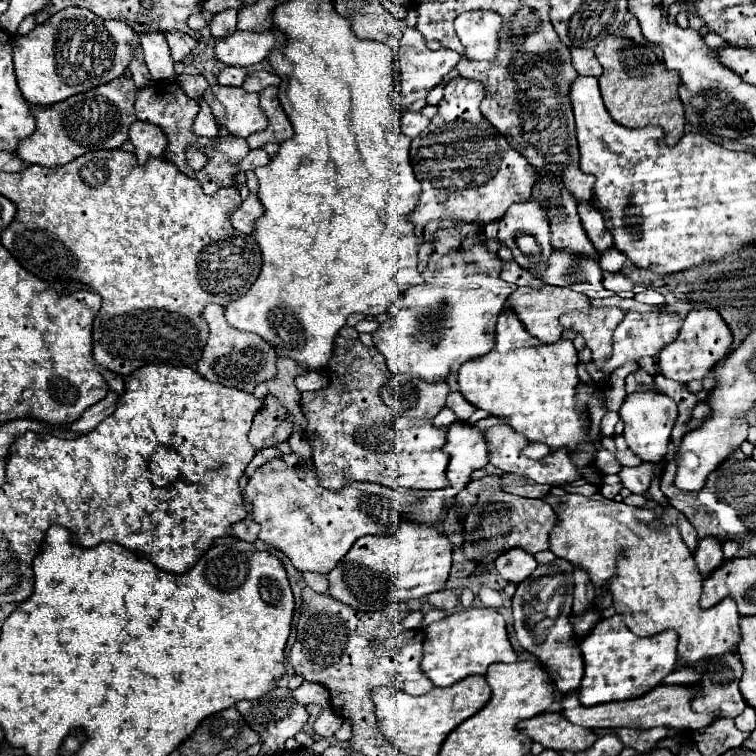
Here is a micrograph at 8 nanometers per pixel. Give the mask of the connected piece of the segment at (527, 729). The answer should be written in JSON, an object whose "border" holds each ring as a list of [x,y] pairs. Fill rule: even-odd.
{"border":[[[540,713],[536,717],[520,721],[518,729],[532,737],[532,741],[542,743],[544,749],[554,751],[584,751],[588,749],[598,735],[592,729],[570,723],[562,713]]]}

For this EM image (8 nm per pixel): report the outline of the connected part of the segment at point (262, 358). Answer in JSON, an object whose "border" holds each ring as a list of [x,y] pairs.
{"border":[[[208,305],[204,309],[204,319],[210,327],[210,337],[202,359],[198,361],[198,373],[208,381],[218,381],[226,387],[236,387],[240,391],[252,391],[258,383],[268,381],[276,375],[276,351],[254,333],[238,331],[230,327],[224,319],[224,309],[220,305]]]}

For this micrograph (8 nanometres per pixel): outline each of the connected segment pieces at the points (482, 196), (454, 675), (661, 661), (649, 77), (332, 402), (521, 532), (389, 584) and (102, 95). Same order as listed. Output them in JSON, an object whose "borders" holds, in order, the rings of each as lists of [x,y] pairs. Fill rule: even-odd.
{"borders":[[[[454,77],[444,87],[444,97],[438,103],[438,113],[430,121],[428,129],[412,139],[410,145],[410,161],[414,167],[414,175],[422,185],[422,193],[416,209],[408,215],[408,221],[414,227],[424,227],[432,219],[458,219],[468,223],[488,223],[500,219],[510,205],[528,201],[532,193],[532,185],[538,177],[538,171],[516,151],[512,149],[502,135],[484,121],[480,113],[480,101],[484,99],[484,87],[480,81]]],[[[470,607],[462,613],[448,615],[426,627],[422,671],[436,687],[450,687],[468,675],[484,675],[490,663],[516,661],[516,651],[506,633],[506,621],[496,609]]],[[[620,615],[600,619],[592,633],[588,633],[588,637],[580,643],[584,657],[584,677],[578,689],[580,703],[584,707],[594,707],[610,701],[636,699],[648,693],[676,669],[676,643],[678,633],[672,629],[652,637],[638,637],[626,629]]],[[[610,35],[598,43],[596,59],[604,69],[600,75],[600,93],[612,119],[624,127],[660,125],[666,133],[666,145],[676,145],[686,129],[684,107],[678,97],[678,73],[668,71],[650,47],[636,45],[618,35]]],[[[338,337],[334,353],[338,357],[332,357],[326,367],[332,369],[328,371],[328,385],[320,391],[302,393],[302,411],[308,419],[304,435],[312,449],[318,483],[330,491],[342,489],[348,481],[370,481],[392,489],[442,489],[444,485],[448,485],[446,465],[450,461],[450,455],[442,453],[448,427],[434,427],[430,421],[412,423],[392,417],[390,407],[380,399],[380,387],[384,385],[384,381],[388,381],[388,367],[384,355],[380,355],[378,349],[364,347],[360,341]]],[[[484,491],[478,495],[464,523],[464,553],[478,563],[492,563],[498,553],[510,547],[522,547],[526,553],[548,549],[548,533],[558,523],[556,511],[542,499],[524,499],[506,491]]],[[[398,515],[398,529],[394,535],[380,537],[380,535],[366,535],[360,537],[352,549],[344,557],[346,561],[340,561],[330,573],[330,587],[328,595],[350,605],[352,609],[358,611],[382,611],[384,607],[398,603],[398,601],[408,601],[408,599],[420,599],[426,597],[434,591],[442,591],[448,579],[448,571],[452,565],[452,543],[444,535],[440,527],[430,527],[430,525],[416,525],[408,523]]],[[[120,77],[116,81],[74,95],[50,107],[34,105],[32,115],[36,119],[36,131],[20,143],[16,155],[28,163],[58,167],[70,163],[72,159],[88,151],[116,149],[128,139],[128,127],[136,119],[134,99],[136,99],[134,83],[126,77]]]]}

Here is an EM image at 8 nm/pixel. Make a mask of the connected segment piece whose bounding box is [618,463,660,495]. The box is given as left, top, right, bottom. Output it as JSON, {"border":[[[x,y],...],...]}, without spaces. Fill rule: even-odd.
{"border":[[[642,463],[638,467],[622,467],[618,477],[622,481],[622,487],[630,489],[632,493],[642,495],[644,489],[648,489],[648,473],[660,473],[658,465]]]}

